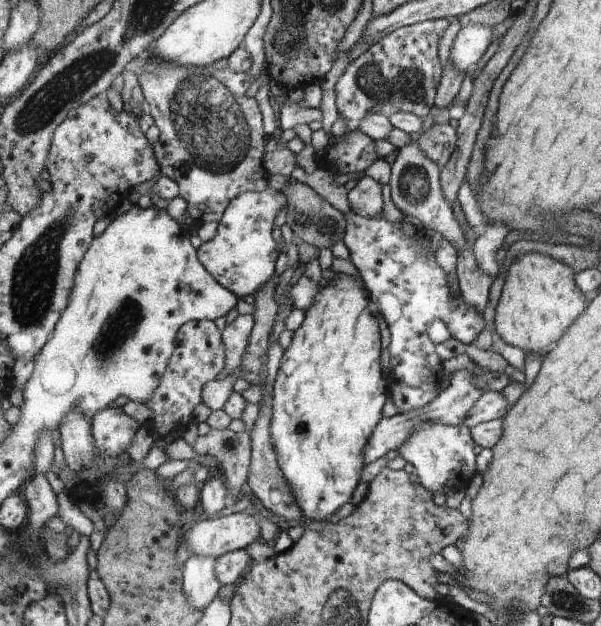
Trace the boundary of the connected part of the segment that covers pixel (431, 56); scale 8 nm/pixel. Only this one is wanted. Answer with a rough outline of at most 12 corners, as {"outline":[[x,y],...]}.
{"outline":[[451,19],[397,28],[335,84],[352,125],[372,112],[424,119]]}

